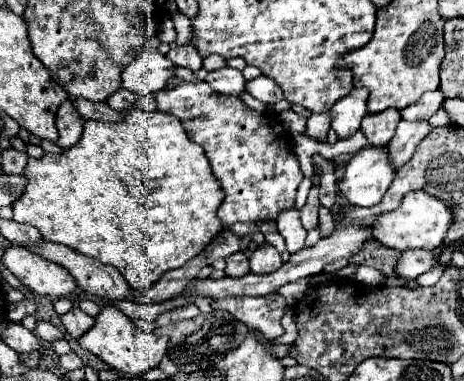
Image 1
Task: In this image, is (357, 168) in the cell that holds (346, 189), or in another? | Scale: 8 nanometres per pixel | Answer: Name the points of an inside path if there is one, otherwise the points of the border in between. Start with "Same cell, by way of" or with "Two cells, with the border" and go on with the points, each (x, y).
Same cell, by way of (351, 177)

